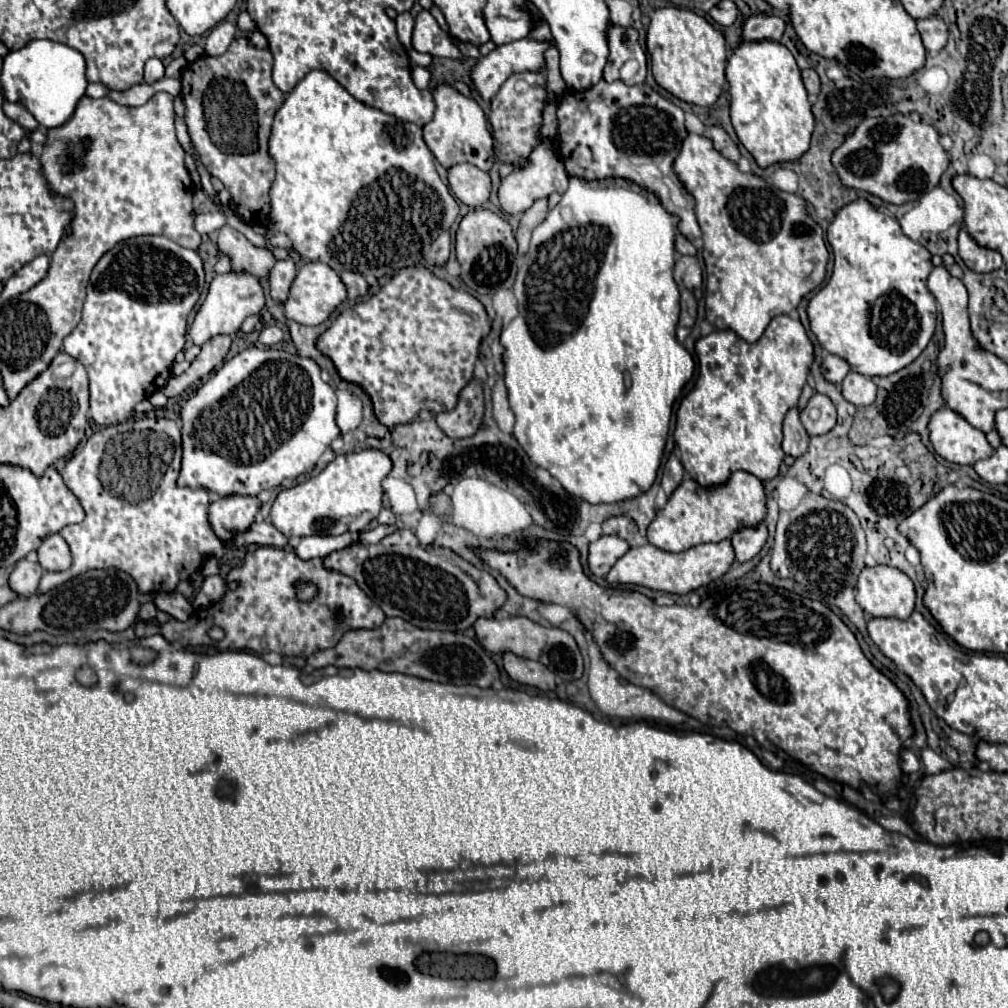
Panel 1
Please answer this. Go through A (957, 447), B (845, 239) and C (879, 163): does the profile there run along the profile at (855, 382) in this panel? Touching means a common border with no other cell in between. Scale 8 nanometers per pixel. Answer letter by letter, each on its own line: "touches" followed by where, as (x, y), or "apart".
A: apart
B: touches (861, 373)
C: apart

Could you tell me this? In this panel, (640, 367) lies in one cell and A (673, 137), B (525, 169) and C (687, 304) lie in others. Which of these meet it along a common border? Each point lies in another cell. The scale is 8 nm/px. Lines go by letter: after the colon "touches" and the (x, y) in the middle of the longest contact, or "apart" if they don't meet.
A: touches (638, 185)
B: touches (567, 185)
C: touches (679, 306)

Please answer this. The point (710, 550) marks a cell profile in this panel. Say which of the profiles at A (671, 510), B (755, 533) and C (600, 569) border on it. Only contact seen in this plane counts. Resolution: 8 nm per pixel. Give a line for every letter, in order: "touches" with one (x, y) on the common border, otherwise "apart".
A: touches (685, 549)
B: touches (733, 549)
C: touches (618, 559)

